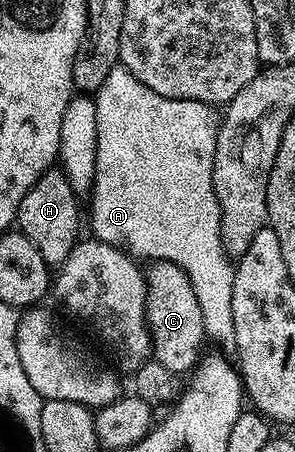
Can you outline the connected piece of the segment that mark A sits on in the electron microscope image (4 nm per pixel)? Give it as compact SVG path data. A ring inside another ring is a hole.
M120 64L115 68L111 68L107 80L103 80L103 84L95 91L93 103L95 104L95 128L99 128L99 144L95 156L95 180L91 191L93 215L90 218L88 215L87 218L88 225L89 222L93 225L92 237L98 242L124 244L138 259L174 262L179 268L183 268L183 272L191 280L191 288L195 288L195 296L199 300L199 308L203 312L206 335L210 339L213 337L217 342L228 343L233 336L231 288L233 287L235 266L229 255L225 253L221 243L221 209L219 208L217 193L213 187L213 161L215 160L215 144L217 143L217 127L219 125L218 115L216 113L213 115L209 111L212 109L206 103L179 100L178 98L164 98L159 96L159 92L151 92L151 88L147 88L147 84L143 84L126 66Z

